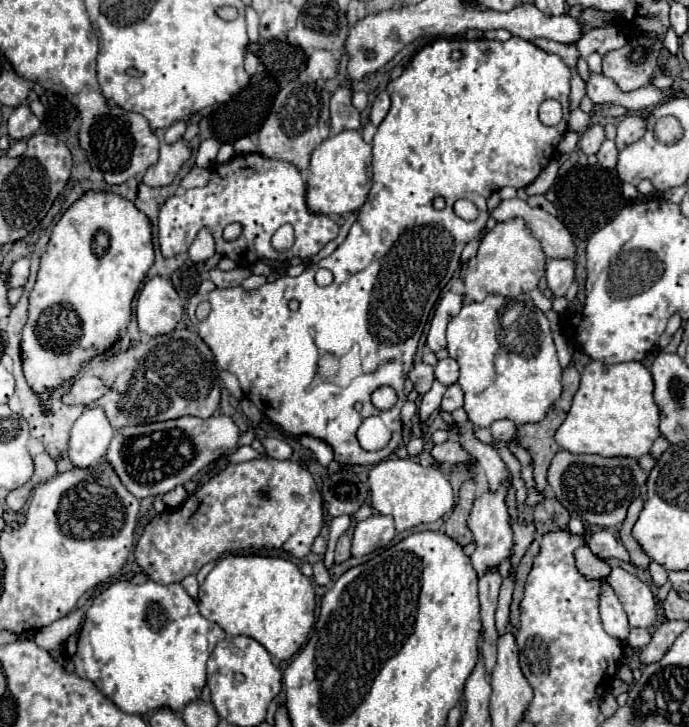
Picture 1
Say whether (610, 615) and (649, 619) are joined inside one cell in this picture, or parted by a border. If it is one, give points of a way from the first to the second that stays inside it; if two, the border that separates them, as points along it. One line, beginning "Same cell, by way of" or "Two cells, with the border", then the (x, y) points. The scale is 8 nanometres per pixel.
Two cells, with the border (607, 579), (627, 613), (630, 627)

